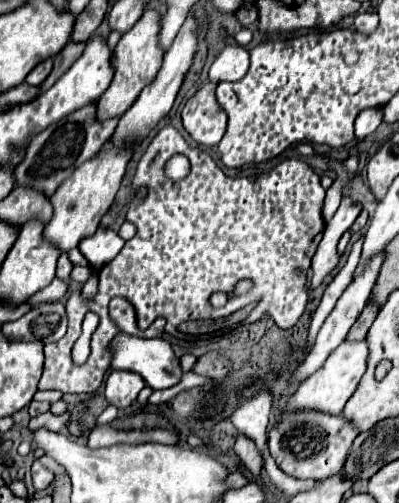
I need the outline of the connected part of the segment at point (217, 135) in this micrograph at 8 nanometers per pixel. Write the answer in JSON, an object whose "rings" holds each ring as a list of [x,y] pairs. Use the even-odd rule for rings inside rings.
{"rings":[[[206,83],[181,112],[181,120],[189,136],[201,146],[217,146],[227,128],[227,114],[216,98],[216,84]]]}

